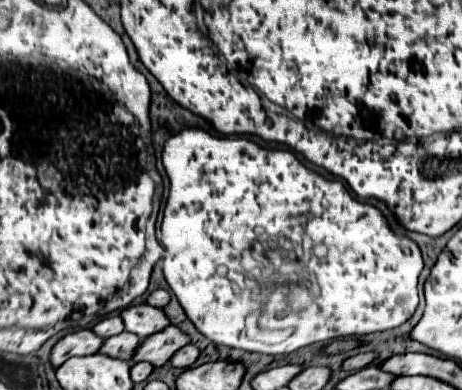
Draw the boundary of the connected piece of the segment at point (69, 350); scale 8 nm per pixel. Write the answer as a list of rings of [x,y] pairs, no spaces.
[[[83,328],[83,330],[77,330],[77,332],[65,334],[53,346],[49,360],[55,368],[59,368],[65,360],[69,360],[73,356],[89,356],[89,354],[99,352],[101,344],[103,344],[103,338],[95,336],[93,330],[89,330],[89,328]]]

